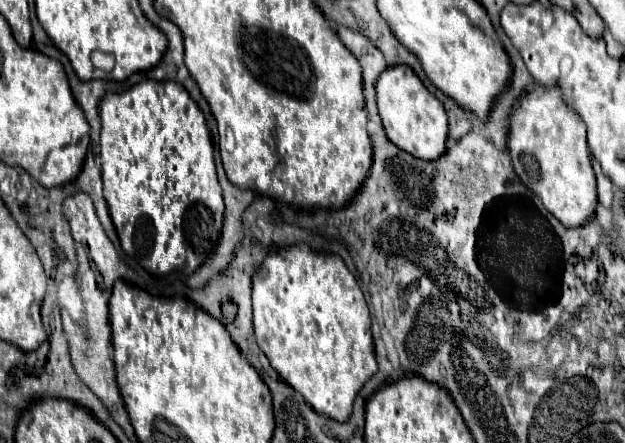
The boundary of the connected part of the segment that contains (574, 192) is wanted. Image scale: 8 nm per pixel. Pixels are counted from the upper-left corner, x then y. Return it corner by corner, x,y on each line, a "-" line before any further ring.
538,85
518,99
508,117
508,153
520,181
540,197
562,225
580,227
588,221
598,197
586,127
582,117
564,101
560,87

